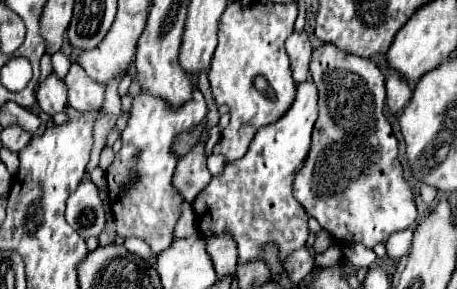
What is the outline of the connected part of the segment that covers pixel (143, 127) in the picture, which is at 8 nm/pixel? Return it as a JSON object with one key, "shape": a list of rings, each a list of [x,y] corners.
{"shape":[[[145,91],[139,93],[137,97],[133,97],[131,117],[127,121],[125,131],[121,133],[123,147],[119,149],[119,153],[115,155],[115,161],[105,171],[107,185],[109,185],[109,201],[111,201],[111,209],[113,209],[115,223],[117,223],[117,233],[121,237],[135,235],[135,237],[143,239],[151,247],[153,255],[159,255],[173,241],[173,227],[179,219],[179,211],[181,211],[181,203],[183,203],[181,195],[177,195],[177,189],[171,185],[171,177],[173,177],[173,171],[177,165],[177,157],[171,153],[173,137],[177,133],[187,131],[187,129],[195,127],[197,123],[201,123],[205,113],[207,113],[207,103],[205,103],[205,97],[201,91],[193,91],[193,99],[177,109],[169,109],[165,103],[161,103],[161,99],[157,99]]]}

